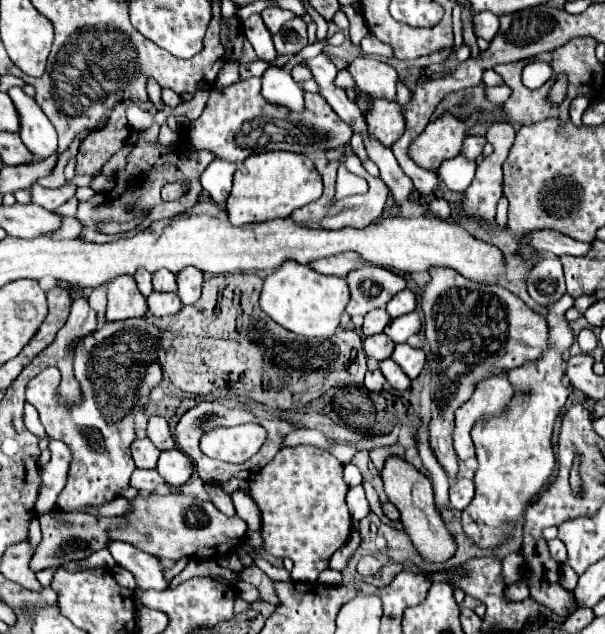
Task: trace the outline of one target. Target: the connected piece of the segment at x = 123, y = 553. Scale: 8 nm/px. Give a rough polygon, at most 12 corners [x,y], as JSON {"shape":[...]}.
{"shape":[[107,545],[115,563],[129,569],[137,589],[167,587],[161,561],[137,547]]}

